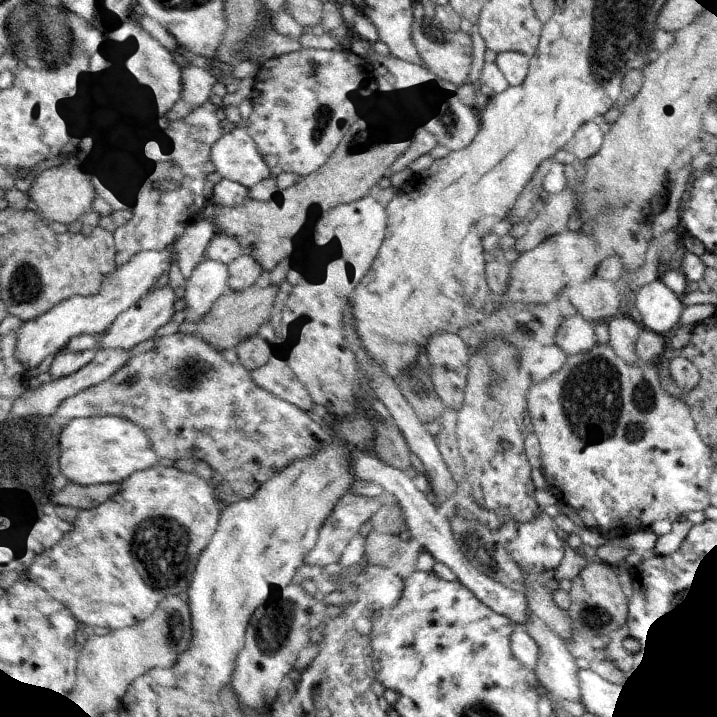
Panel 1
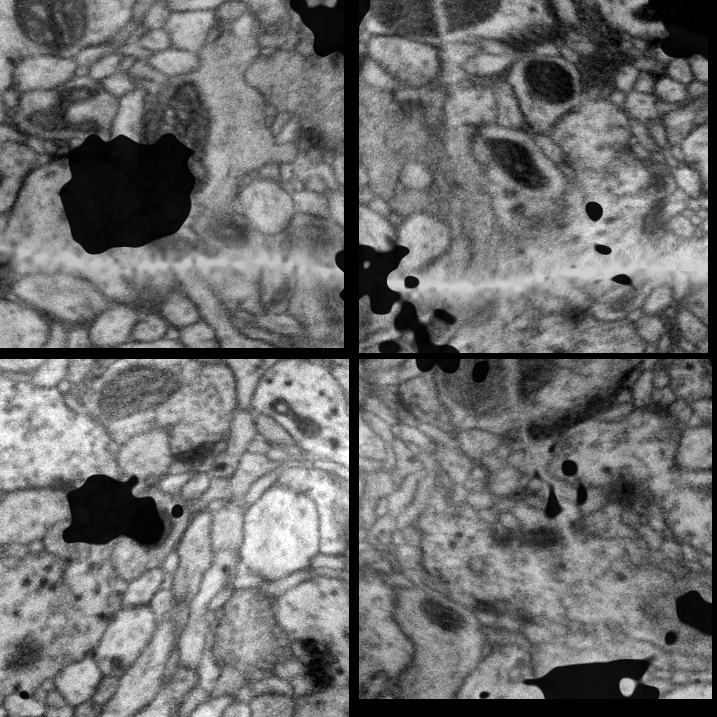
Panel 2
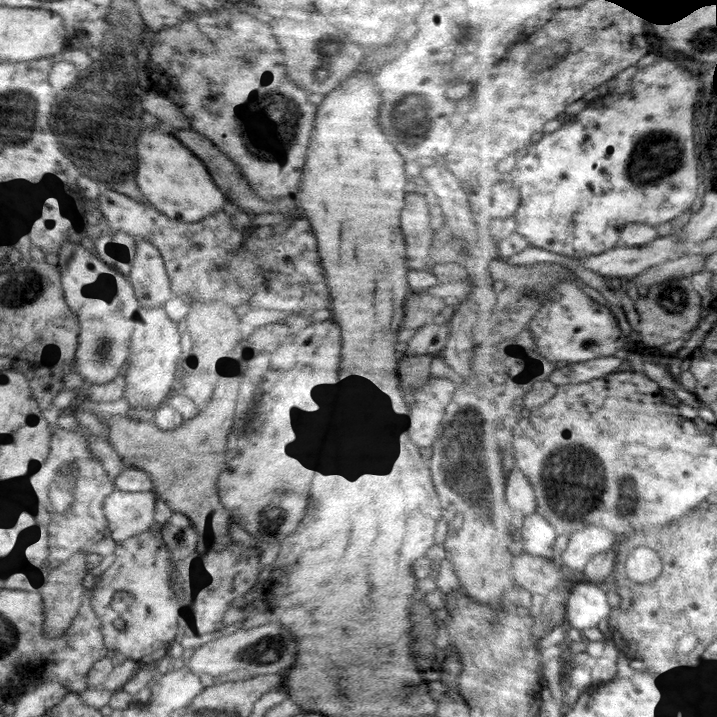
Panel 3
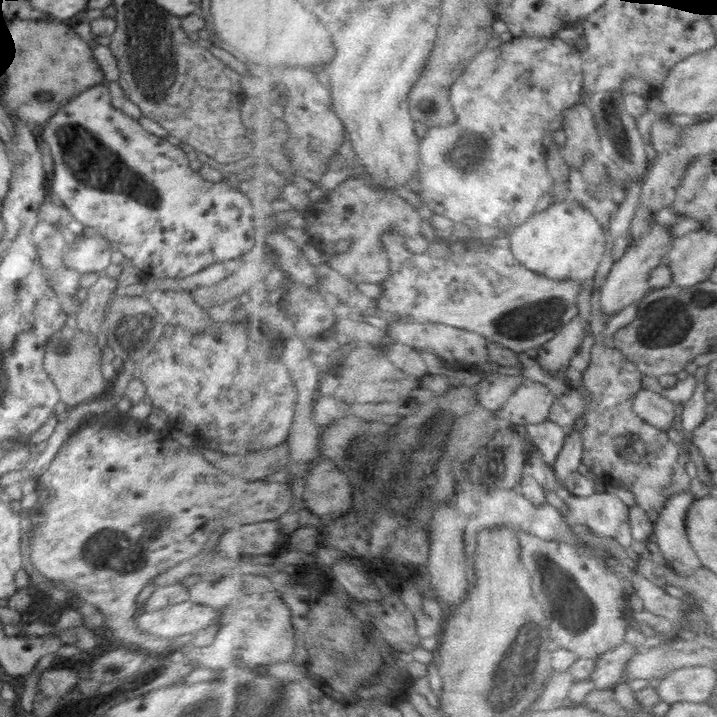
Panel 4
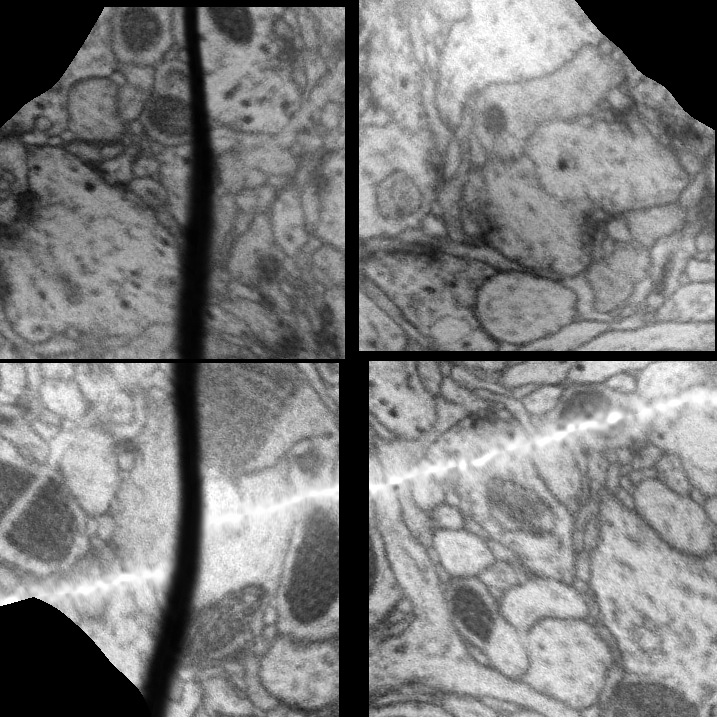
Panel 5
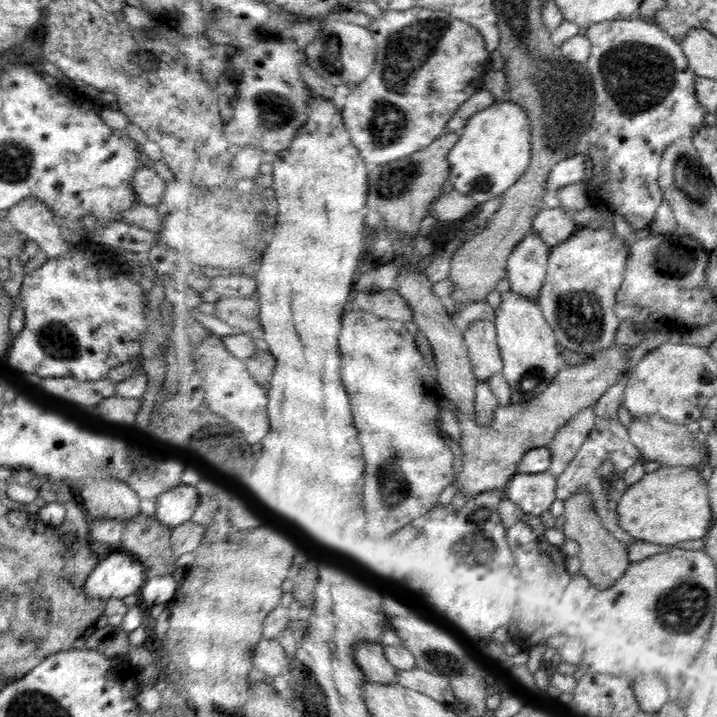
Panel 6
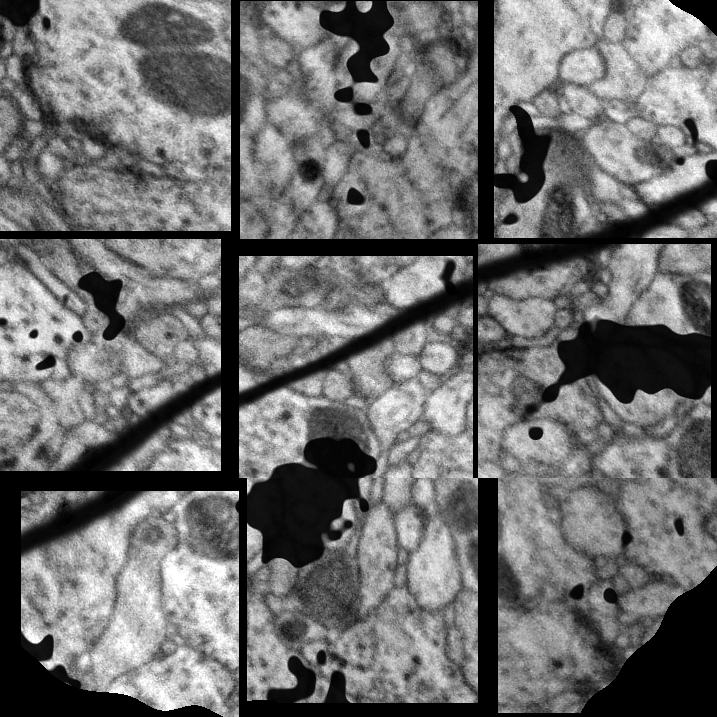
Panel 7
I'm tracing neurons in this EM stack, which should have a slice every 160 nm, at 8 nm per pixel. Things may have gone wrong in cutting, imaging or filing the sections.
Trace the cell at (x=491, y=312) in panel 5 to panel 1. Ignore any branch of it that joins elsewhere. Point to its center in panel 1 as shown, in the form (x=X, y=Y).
(x=95, y=449)

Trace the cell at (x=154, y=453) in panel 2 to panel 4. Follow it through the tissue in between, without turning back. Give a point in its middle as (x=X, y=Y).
(x=656, y=410)

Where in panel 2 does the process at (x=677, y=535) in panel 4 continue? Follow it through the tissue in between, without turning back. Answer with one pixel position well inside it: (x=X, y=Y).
(x=49, y=373)

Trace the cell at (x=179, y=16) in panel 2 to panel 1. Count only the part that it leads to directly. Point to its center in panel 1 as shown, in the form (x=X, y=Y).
(x=513, y=66)

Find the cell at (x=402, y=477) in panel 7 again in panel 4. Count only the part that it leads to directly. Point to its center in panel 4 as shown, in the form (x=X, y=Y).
(x=626, y=285)

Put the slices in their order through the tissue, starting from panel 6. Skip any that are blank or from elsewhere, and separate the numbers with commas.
6, 3, 1, 7, 4, 5, 2

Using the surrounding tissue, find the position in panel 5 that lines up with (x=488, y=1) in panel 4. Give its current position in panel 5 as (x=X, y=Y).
(x=621, y=69)

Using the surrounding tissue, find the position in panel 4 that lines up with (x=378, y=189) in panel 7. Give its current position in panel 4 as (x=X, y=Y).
(x=351, y=541)

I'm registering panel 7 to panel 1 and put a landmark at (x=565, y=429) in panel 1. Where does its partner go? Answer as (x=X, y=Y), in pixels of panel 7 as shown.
(x=170, y=118)

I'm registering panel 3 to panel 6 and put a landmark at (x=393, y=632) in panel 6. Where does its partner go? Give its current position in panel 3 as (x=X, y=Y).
(x=296, y=684)

